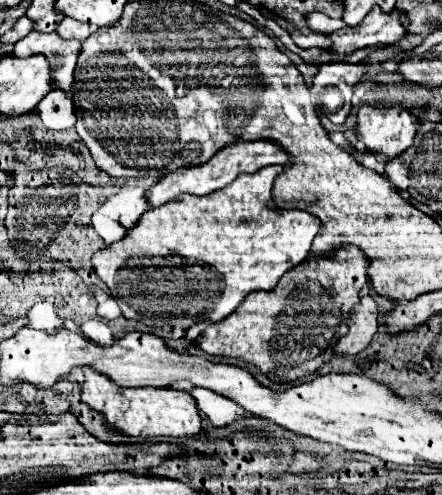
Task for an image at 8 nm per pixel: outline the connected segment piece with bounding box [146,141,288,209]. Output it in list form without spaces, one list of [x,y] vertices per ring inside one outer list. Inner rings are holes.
[[[248,141],[248,143],[234,143],[224,147],[222,151],[218,151],[208,163],[198,165],[198,167],[182,167],[176,169],[172,173],[168,173],[166,177],[162,177],[154,187],[150,187],[146,191],[146,201],[148,201],[148,209],[168,203],[170,199],[176,199],[176,195],[188,193],[188,195],[206,195],[212,193],[216,189],[222,189],[224,185],[230,185],[240,173],[256,173],[258,169],[266,167],[266,165],[276,165],[276,163],[286,163],[288,155],[286,151],[272,143],[272,141]]]

